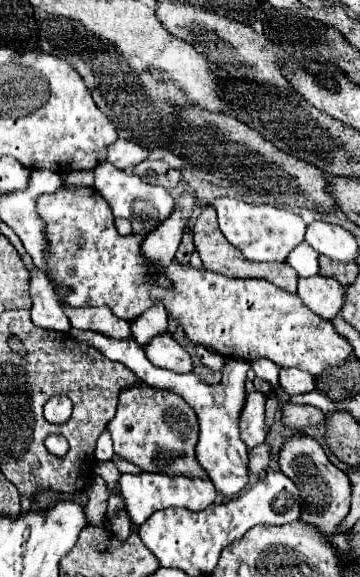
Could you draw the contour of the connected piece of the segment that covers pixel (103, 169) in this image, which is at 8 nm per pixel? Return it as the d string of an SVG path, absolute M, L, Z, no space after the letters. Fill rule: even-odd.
M102 162L94 168L96 172L96 184L94 188L100 192L100 196L110 204L112 214L116 218L126 218L132 224L132 234L150 234L154 228L158 228L160 222L172 216L174 212L174 198L168 194L162 186L150 186L142 182L138 176L134 176L130 170L118 170L110 162Z

